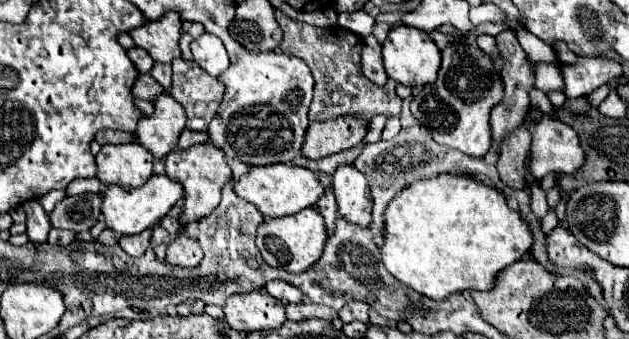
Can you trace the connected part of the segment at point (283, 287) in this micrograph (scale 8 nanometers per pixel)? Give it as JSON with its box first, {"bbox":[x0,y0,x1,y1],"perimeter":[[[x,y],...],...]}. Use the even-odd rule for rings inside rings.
{"bbox":[264,281,302,303],"perimeter":[[[268,281],[268,283],[264,285],[264,289],[266,289],[272,297],[276,297],[276,299],[280,299],[280,301],[284,301],[284,303],[300,303],[300,301],[302,301],[300,289],[294,287],[294,285],[290,285],[290,283],[286,283],[286,281]]]}

